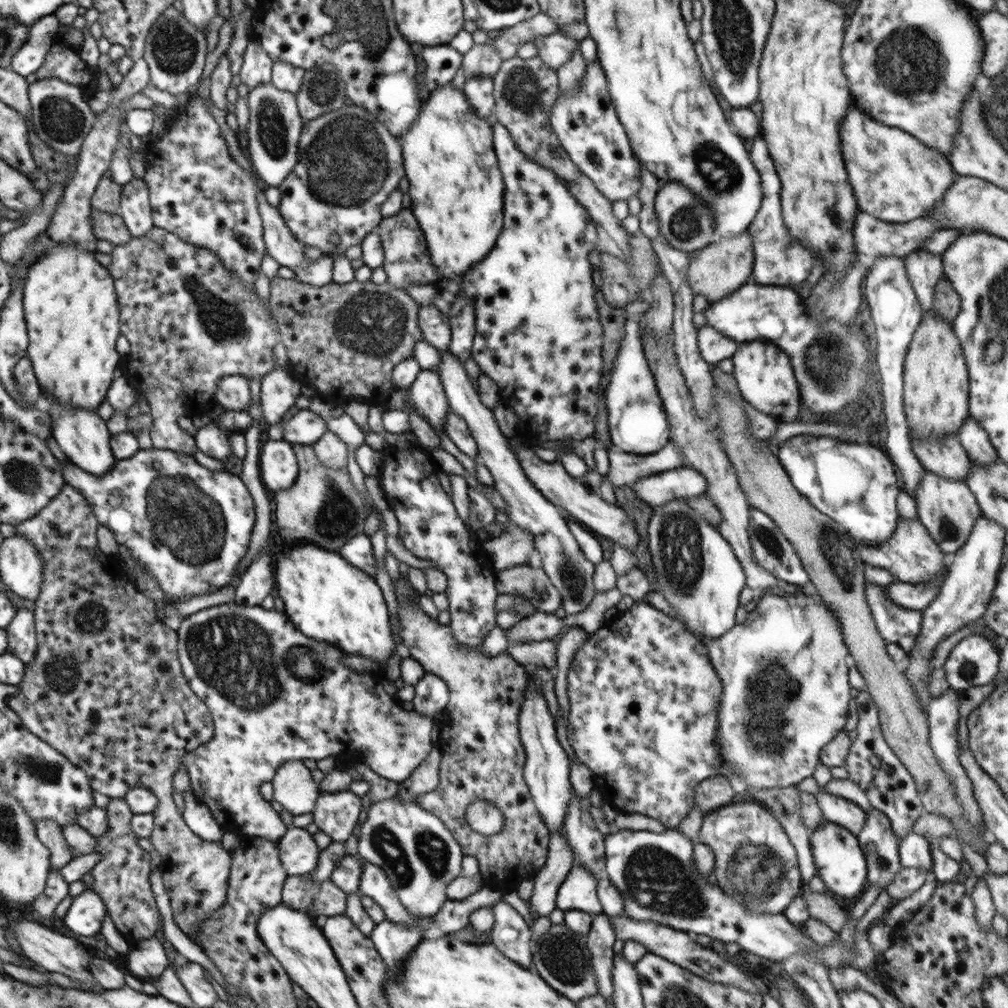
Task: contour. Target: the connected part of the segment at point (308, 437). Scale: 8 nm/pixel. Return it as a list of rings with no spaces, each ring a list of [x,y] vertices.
[[[309,408],[299,410],[288,421],[284,421],[283,440],[290,444],[314,445],[328,430],[326,419]]]

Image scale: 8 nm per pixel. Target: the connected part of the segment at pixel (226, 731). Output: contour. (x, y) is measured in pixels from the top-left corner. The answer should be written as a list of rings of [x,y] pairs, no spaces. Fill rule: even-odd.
[[[234,602],[195,612],[186,617],[177,630],[177,653],[194,694],[210,709],[215,728],[208,742],[184,758],[191,791],[211,810],[224,832],[276,841],[284,836],[288,826],[260,795],[260,786],[271,782],[283,762],[300,760],[313,764],[322,758],[352,752],[382,778],[399,783],[406,780],[436,746],[430,737],[435,723],[433,717],[406,711],[384,691],[383,683],[368,673],[346,667],[341,661],[346,654],[340,648],[304,636],[284,612],[274,608],[240,606]],[[296,684],[304,688],[304,700],[296,698]]]

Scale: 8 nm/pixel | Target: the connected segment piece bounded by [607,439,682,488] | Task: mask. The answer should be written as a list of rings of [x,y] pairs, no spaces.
[[[670,439],[660,451],[648,455],[629,454],[628,452],[613,447],[608,451],[608,460],[610,460],[610,470],[607,476],[612,487],[632,487],[639,479],[674,470],[682,466],[682,451]]]

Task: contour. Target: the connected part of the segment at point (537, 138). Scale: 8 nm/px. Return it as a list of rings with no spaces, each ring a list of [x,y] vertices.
[[[540,57],[504,60],[498,72],[492,76],[494,109],[493,121],[501,122],[510,133],[514,144],[526,158],[547,167],[558,178],[573,181],[579,172],[568,153],[563,149],[550,124],[550,110],[559,96],[557,70],[550,68]]]

